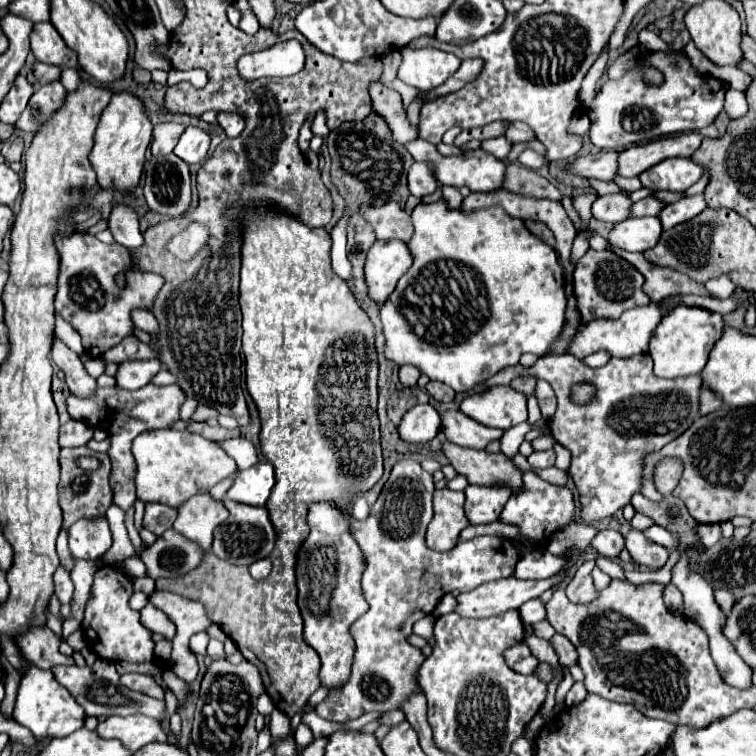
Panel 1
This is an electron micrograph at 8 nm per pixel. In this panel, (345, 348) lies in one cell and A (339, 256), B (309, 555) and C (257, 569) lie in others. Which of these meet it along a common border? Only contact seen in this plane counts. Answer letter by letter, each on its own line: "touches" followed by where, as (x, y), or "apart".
A: touches (331, 259)
B: touches (297, 586)
C: touches (270, 571)

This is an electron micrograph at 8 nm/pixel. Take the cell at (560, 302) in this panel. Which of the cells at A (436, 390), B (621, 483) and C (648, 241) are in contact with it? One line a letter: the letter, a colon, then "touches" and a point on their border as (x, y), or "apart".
A: touches (444, 383)
B: touches (497, 372)
C: apart

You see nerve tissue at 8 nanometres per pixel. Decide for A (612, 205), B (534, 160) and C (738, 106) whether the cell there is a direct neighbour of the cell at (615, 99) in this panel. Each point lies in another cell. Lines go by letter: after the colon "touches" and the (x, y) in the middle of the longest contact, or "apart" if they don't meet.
A: apart
B: apart
C: touches (723, 99)

